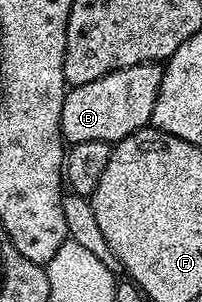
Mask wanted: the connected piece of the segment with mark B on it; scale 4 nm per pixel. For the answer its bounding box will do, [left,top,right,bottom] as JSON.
[61,62,162,145]

